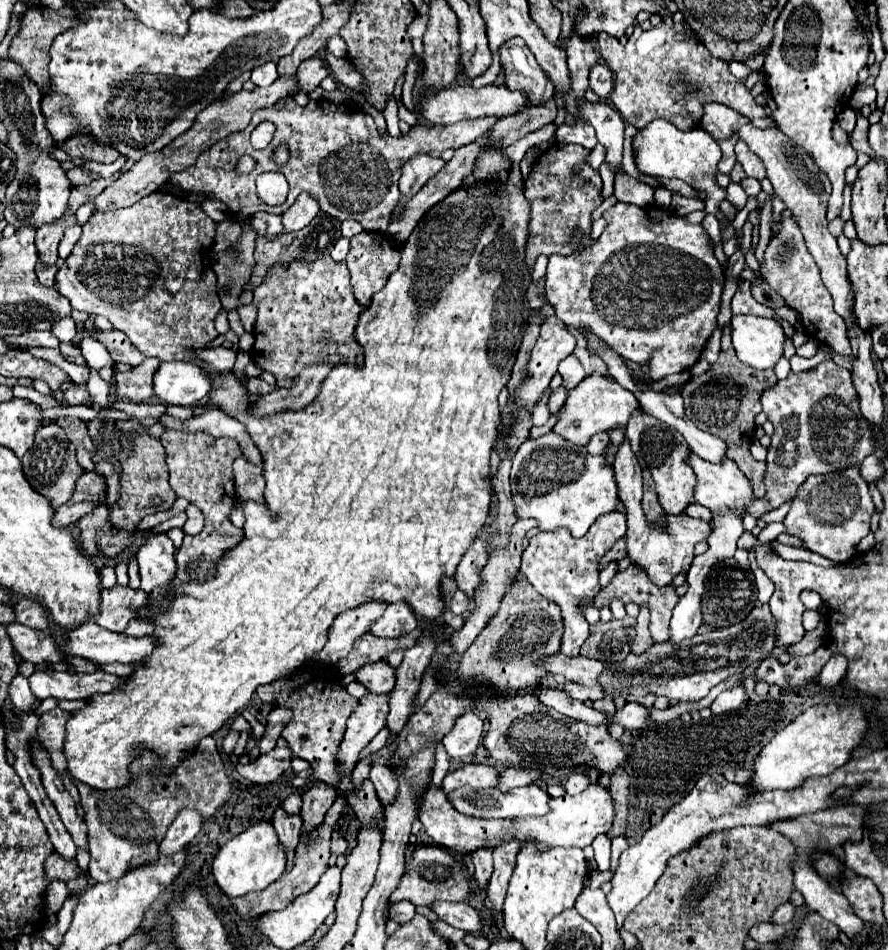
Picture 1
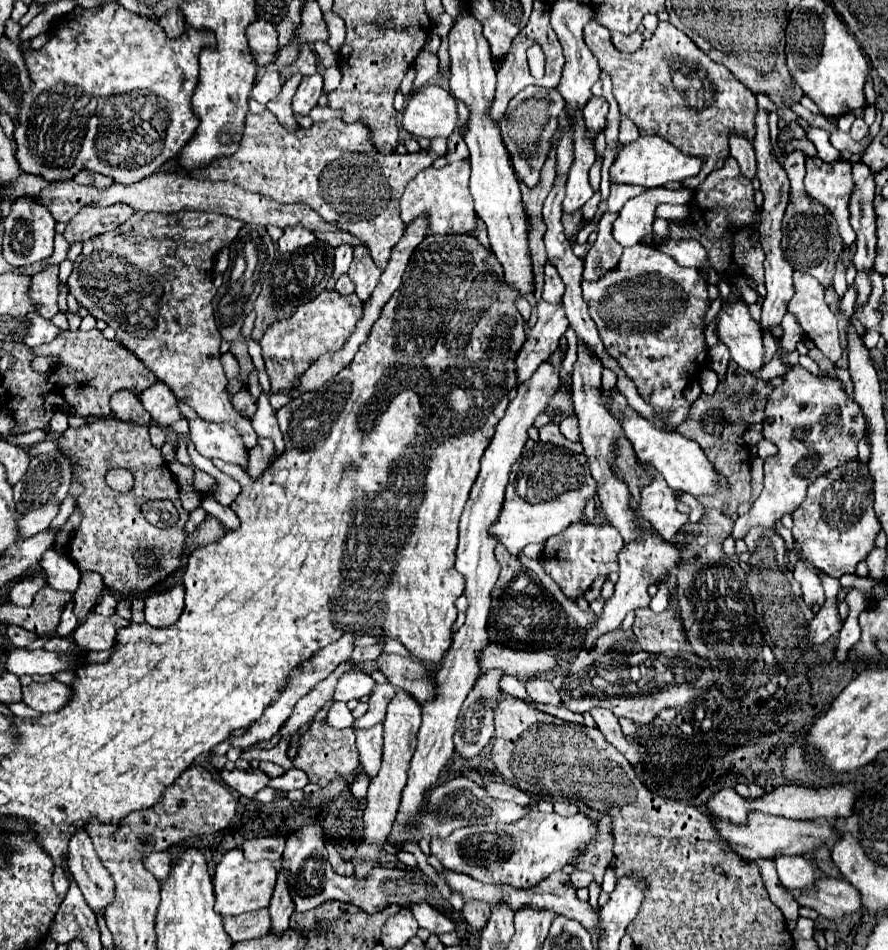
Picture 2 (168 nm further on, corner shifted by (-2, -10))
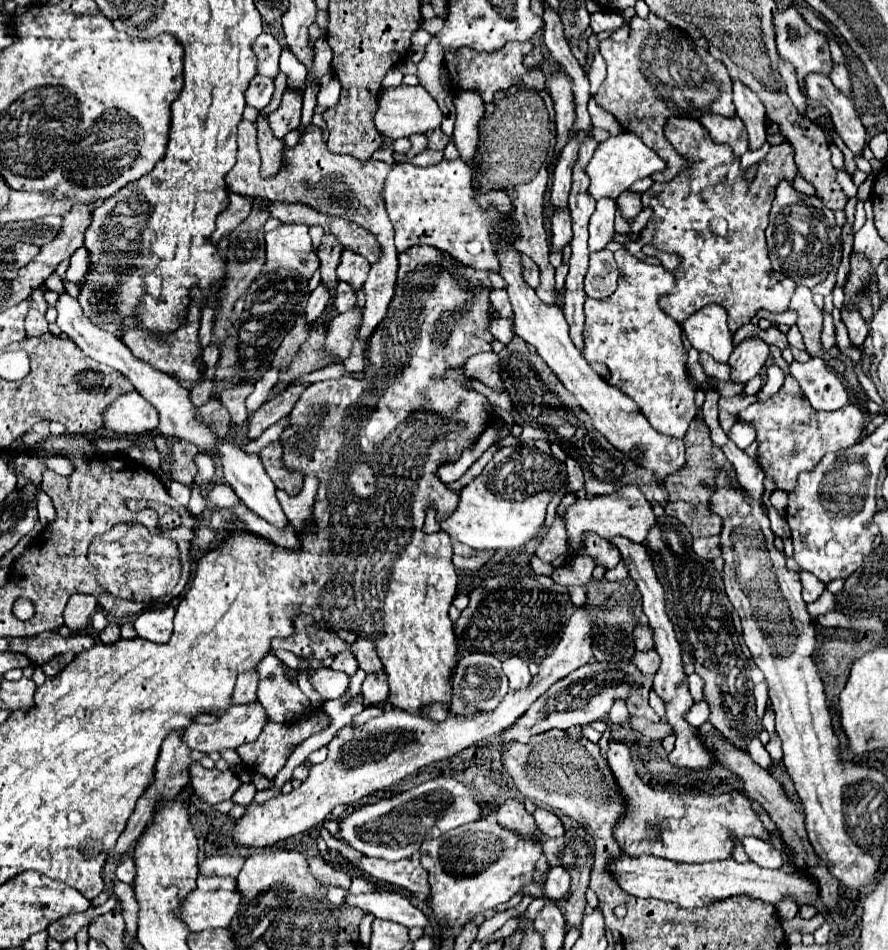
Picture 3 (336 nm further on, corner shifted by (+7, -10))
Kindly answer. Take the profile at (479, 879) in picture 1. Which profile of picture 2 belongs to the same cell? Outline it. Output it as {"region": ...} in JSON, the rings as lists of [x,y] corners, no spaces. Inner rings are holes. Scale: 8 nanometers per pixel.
{"region":[[[468,900],[462,908],[462,916],[472,928],[482,930],[486,926],[486,920],[490,918],[490,904],[486,904],[484,900]]]}

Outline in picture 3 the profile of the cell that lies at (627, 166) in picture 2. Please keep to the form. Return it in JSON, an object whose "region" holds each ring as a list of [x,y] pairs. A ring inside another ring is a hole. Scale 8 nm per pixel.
{"region":[[[623,132],[619,136],[609,136],[605,142],[601,142],[595,148],[595,154],[585,168],[585,172],[589,176],[587,194],[593,196],[595,200],[601,200],[601,198],[615,200],[633,182],[637,182],[645,176],[651,176],[653,172],[659,172],[663,168],[665,168],[665,162],[661,158],[657,158],[657,154],[651,148],[647,148],[635,134]]]}

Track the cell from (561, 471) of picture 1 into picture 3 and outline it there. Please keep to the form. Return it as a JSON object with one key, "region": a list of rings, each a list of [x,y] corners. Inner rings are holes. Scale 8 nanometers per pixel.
{"region":[[[525,440],[517,446],[501,448],[483,472],[461,490],[459,504],[449,518],[437,520],[435,510],[427,510],[423,532],[447,532],[453,540],[473,550],[519,550],[541,528],[549,500],[565,482],[565,464],[551,454],[549,442]]]}

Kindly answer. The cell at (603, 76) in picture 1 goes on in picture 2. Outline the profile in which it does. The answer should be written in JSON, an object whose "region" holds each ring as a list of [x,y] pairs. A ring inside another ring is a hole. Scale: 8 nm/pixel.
{"region":[[[592,96],[588,100],[588,104],[584,106],[584,118],[586,118],[586,126],[590,126],[590,134],[598,134],[600,128],[604,128],[606,122],[606,114],[608,114],[608,102],[604,96]]]}

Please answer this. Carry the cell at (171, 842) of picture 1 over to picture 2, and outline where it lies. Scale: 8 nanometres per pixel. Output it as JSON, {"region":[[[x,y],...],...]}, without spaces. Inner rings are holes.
{"region":[[[152,852],[144,858],[144,864],[158,880],[164,880],[164,878],[168,878],[168,874],[172,870],[172,854],[170,852]]]}

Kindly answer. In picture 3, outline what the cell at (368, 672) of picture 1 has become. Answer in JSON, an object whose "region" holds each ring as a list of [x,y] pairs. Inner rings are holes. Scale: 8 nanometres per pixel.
{"region":[[[317,668],[307,672],[311,686],[319,692],[321,700],[341,698],[349,688],[349,676],[335,672],[331,668]]]}

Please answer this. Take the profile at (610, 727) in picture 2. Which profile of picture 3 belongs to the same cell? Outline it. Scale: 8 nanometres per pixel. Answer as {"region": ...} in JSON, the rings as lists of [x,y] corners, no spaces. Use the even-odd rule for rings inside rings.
{"region":[[[609,740],[609,768],[625,798],[625,812],[613,828],[613,838],[627,856],[661,856],[681,862],[713,862],[729,858],[733,850],[733,838],[755,836],[771,842],[759,816],[753,816],[751,800],[741,792],[727,792],[721,796],[693,796],[677,792],[659,792],[645,786],[635,774],[629,746],[617,740]]]}

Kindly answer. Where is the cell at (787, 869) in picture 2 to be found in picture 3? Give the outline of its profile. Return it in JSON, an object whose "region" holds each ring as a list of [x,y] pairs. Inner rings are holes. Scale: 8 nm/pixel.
{"region":[[[747,836],[741,840],[747,856],[751,862],[755,862],[757,866],[761,868],[781,868],[785,864],[783,860],[783,854],[779,850],[775,850],[769,842],[765,840],[759,840],[759,838],[753,838],[753,836]]]}

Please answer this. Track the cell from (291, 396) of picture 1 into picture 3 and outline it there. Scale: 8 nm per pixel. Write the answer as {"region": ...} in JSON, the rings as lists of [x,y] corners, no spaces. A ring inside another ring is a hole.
{"region":[[[351,308],[349,312],[345,314],[339,314],[335,316],[331,322],[329,322],[329,328],[327,328],[327,342],[325,342],[325,350],[339,356],[341,362],[349,356],[349,350],[351,350],[351,344],[353,340],[357,338],[357,330],[361,326],[361,314],[363,310],[361,308]]]}

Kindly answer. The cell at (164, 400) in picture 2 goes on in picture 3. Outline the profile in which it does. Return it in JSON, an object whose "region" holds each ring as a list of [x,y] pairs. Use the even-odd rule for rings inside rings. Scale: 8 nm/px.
{"region":[[[137,392],[123,394],[103,410],[103,428],[111,436],[137,438],[157,428],[157,410]]]}

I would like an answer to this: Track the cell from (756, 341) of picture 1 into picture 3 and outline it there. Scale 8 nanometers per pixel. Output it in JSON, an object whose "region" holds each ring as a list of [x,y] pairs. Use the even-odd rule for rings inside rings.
{"region":[[[703,306],[679,326],[697,352],[707,352],[717,362],[729,360],[733,352],[733,334],[727,328],[727,314],[721,306]]]}

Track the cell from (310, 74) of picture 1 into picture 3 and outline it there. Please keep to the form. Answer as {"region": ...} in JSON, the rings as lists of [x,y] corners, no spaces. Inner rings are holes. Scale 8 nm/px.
{"region":[[[287,90],[283,94],[281,106],[269,114],[269,126],[275,138],[283,138],[287,132],[297,130],[301,124],[301,106],[303,98],[301,94],[293,94],[293,90]]]}

